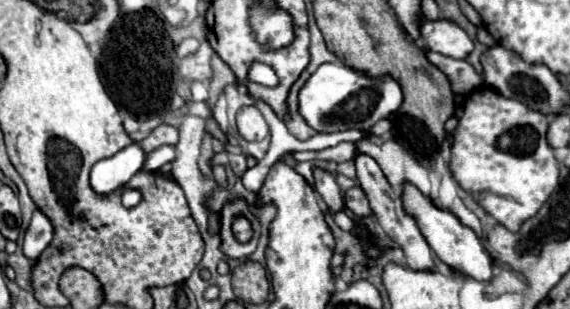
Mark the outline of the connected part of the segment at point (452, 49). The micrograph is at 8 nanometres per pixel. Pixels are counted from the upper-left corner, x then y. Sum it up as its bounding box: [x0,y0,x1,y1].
[421,20,473,58]

